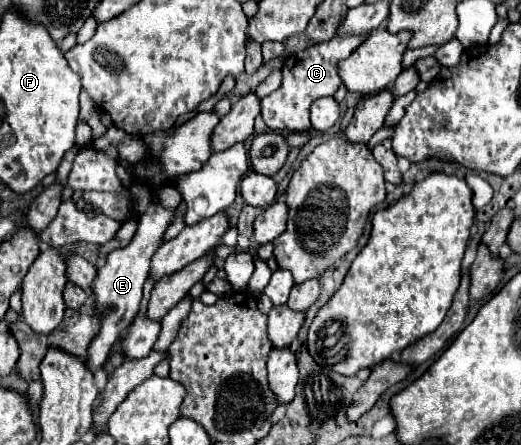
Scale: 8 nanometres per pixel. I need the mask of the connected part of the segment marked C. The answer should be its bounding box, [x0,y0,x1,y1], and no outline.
[261,35,365,133]

